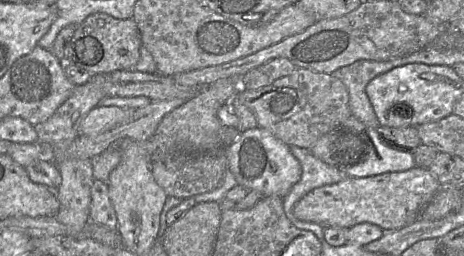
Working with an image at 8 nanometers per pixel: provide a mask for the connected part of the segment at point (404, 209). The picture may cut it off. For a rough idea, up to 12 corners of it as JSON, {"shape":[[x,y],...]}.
{"shape":[[428,168],[313,189],[294,216],[323,228],[413,224],[442,187]]}

